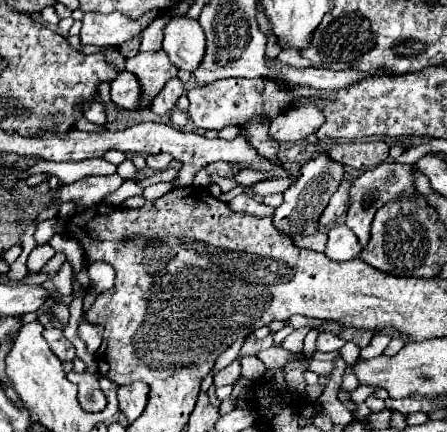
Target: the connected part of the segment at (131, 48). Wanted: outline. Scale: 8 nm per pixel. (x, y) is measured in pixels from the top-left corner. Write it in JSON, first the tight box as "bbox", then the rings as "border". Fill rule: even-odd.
{"bbox":[118,36,140,58],"border":[[[140,36],[124,42],[122,46],[118,46],[118,50],[120,50],[120,54],[122,54],[124,58],[130,58],[130,56],[136,56],[136,54],[138,54],[138,46],[140,46]]]}

